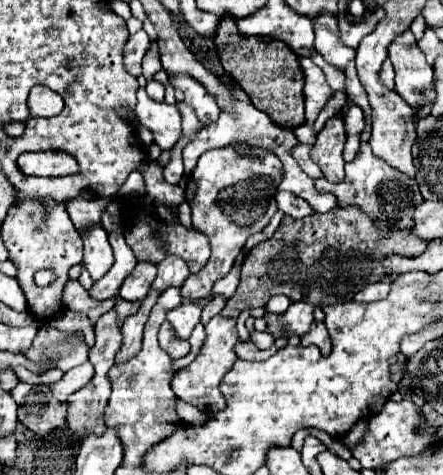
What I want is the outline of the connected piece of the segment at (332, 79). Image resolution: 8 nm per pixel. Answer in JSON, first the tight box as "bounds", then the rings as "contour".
{"bounds":[311,50,345,91],"contour":[[[315,50],[312,51],[311,59],[323,70],[328,84],[334,91],[344,91],[345,75],[343,74],[343,71],[338,69],[338,67],[334,67],[333,65],[327,63]]]}

